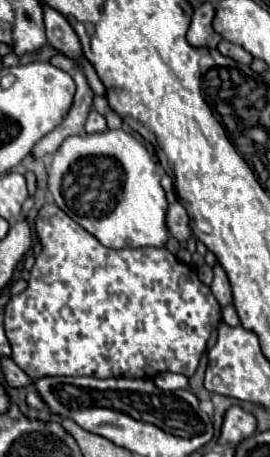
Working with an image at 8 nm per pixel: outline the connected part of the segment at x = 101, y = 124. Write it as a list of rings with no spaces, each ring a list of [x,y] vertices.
[[[92,109],[86,121],[86,133],[104,133],[106,129],[106,119],[96,109]]]

